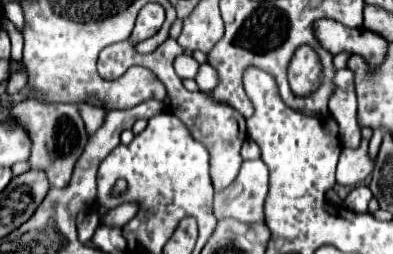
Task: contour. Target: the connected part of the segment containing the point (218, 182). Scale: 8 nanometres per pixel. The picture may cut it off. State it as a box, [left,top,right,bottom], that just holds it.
[138,38,246,192]

